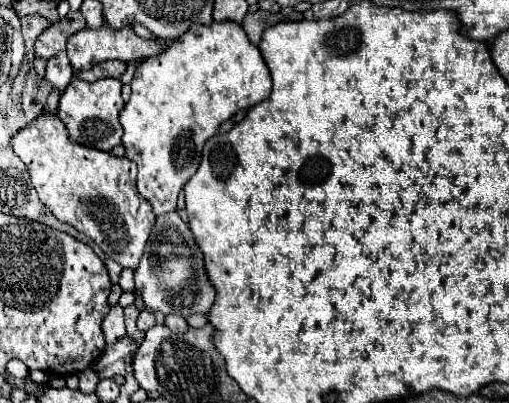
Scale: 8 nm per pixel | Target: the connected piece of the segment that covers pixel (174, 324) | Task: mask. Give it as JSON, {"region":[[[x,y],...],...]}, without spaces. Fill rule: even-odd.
{"region":[[[170,315],[170,317],[166,317],[166,327],[172,331],[172,333],[186,333],[188,329],[190,329],[190,325],[188,325],[188,321],[184,319],[184,317],[176,317],[176,315]]]}

